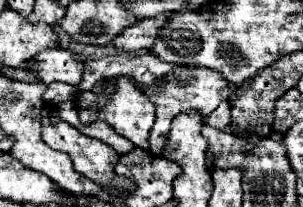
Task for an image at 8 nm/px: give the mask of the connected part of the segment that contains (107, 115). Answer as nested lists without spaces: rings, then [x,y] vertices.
[[[123,75],[113,77],[109,83],[115,87],[115,91],[111,95],[107,95],[107,103],[103,107],[97,107],[97,95],[93,91],[85,91],[81,95],[81,99],[93,99],[89,105],[79,105],[77,115],[79,115],[81,123],[83,125],[93,125],[97,121],[103,121],[109,127],[113,127],[115,133],[123,135],[125,139],[129,139],[137,147],[147,149],[147,137],[149,137],[149,131],[155,123],[155,105],[149,101],[149,97],[145,93],[141,93],[137,89],[137,85],[131,79],[127,79]]]

